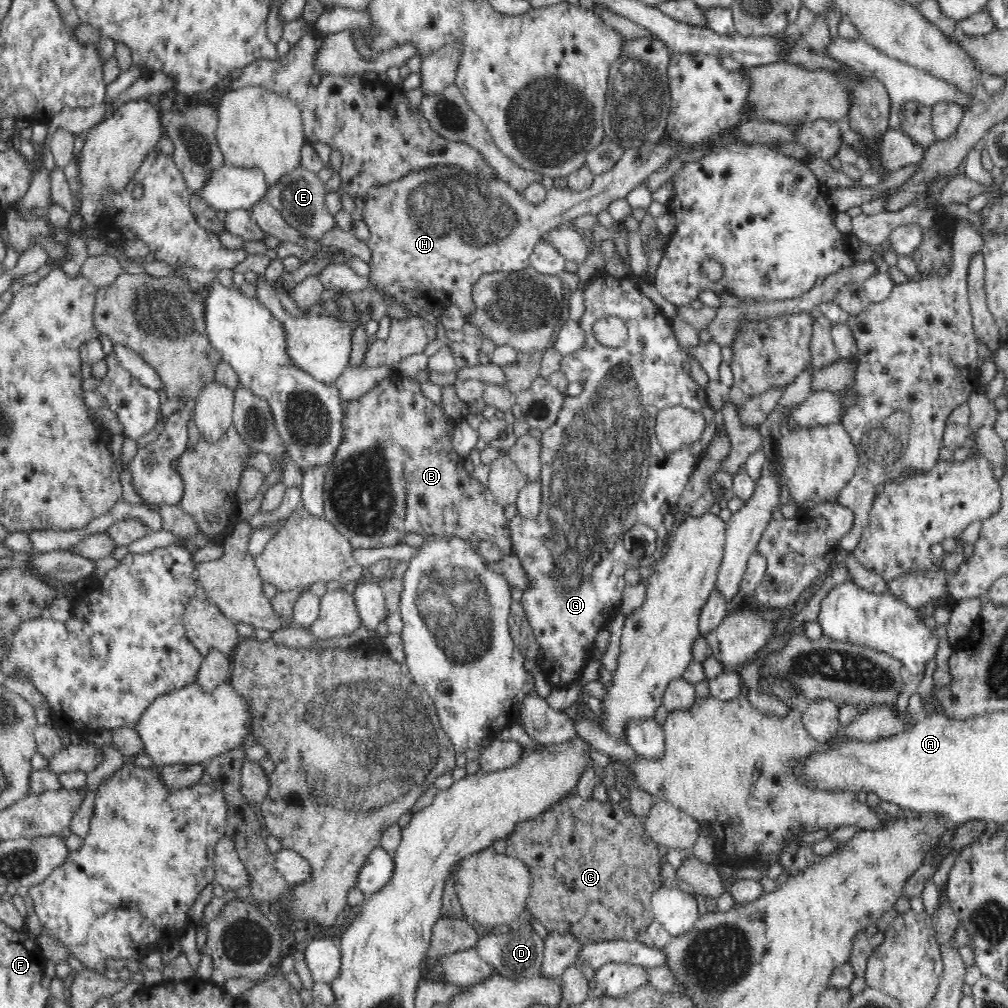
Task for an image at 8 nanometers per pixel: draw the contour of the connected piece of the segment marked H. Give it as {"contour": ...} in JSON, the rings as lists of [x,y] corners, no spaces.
{"contour":[[[667,138],[667,141],[646,143],[642,146],[625,149],[622,158],[608,172],[595,175],[590,188],[573,191],[570,188],[553,188],[547,192],[544,202],[534,205],[526,200],[523,193],[510,187],[508,183],[496,178],[494,181],[480,181],[471,176],[468,171],[452,165],[436,165],[426,167],[388,184],[376,185],[364,197],[363,220],[368,226],[370,237],[366,241],[372,251],[372,261],[368,280],[383,296],[391,296],[401,302],[405,308],[405,319],[392,319],[389,323],[389,334],[386,340],[374,342],[366,351],[361,365],[389,365],[393,370],[402,358],[424,352],[427,344],[436,339],[435,327],[422,320],[422,312],[434,312],[446,308],[450,304],[460,307],[460,310],[470,315],[474,312],[472,286],[482,274],[517,273],[518,270],[529,268],[529,259],[536,243],[548,232],[554,231],[560,225],[571,224],[584,214],[597,216],[616,199],[626,198],[636,186],[656,172],[660,166],[678,157],[691,157],[696,152],[702,152],[709,142],[688,144]]]}

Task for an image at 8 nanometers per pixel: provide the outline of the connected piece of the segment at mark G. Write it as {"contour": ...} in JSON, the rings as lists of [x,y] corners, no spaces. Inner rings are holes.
{"contour":[[[600,273],[596,275],[591,281],[588,281],[584,287],[582,287],[583,297],[584,297],[584,314],[579,320],[579,325],[584,331],[585,341],[582,344],[580,350],[575,350],[574,352],[564,356],[561,359],[561,371],[566,375],[566,378],[569,380],[568,388],[566,388],[566,397],[562,400],[562,408],[556,418],[556,422],[543,431],[541,441],[541,488],[542,488],[542,505],[541,512],[538,514],[537,518],[530,520],[528,518],[522,517],[520,514],[516,515],[512,520],[509,521],[510,528],[510,537],[512,542],[512,552],[514,555],[520,559],[522,563],[522,569],[526,569],[526,577],[530,581],[530,586],[526,588],[527,590],[523,592],[521,597],[521,604],[531,630],[533,631],[534,640],[536,644],[539,645],[539,657],[537,658],[538,664],[541,666],[541,670],[548,682],[554,688],[563,688],[566,684],[577,682],[578,676],[582,672],[583,668],[588,662],[590,652],[595,644],[595,638],[598,632],[602,628],[606,627],[609,620],[614,618],[618,613],[621,613],[620,606],[622,605],[622,594],[626,587],[624,586],[624,572],[626,572],[626,566],[616,566],[616,562],[602,562],[602,546],[606,546],[606,532],[612,532],[610,538],[624,538],[626,532],[628,532],[628,520],[638,520],[638,523],[643,523],[644,525],[650,527],[656,531],[658,538],[657,541],[660,546],[663,545],[667,538],[667,531],[664,527],[664,516],[668,514],[668,511],[671,508],[676,508],[678,505],[679,499],[682,497],[684,490],[686,489],[686,484],[690,480],[690,476],[695,470],[695,466],[700,458],[703,456],[704,451],[708,448],[710,441],[713,439],[713,435],[716,431],[716,422],[714,421],[714,411],[712,407],[708,404],[706,398],[706,389],[703,386],[698,385],[692,377],[682,369],[684,362],[689,357],[688,348],[679,345],[680,342],[676,339],[674,335],[674,330],[671,329],[671,321],[662,310],[654,303],[650,298],[646,297],[642,291],[640,291],[639,285],[643,282],[645,278],[636,277],[631,274],[631,277],[628,275],[626,277],[616,278],[608,273]],[[602,316],[616,316],[621,318],[628,328],[628,338],[627,341],[618,348],[606,347],[598,340],[596,340],[596,335],[592,331],[592,326],[598,318]],[[682,405],[686,408],[691,408],[692,410],[698,411],[705,420],[705,429],[701,434],[701,437],[691,445],[683,447],[681,450],[670,454],[660,446],[658,439],[655,435],[655,416],[659,410],[662,410],[666,407]],[[608,580],[622,580],[622,586],[616,586]]]}

